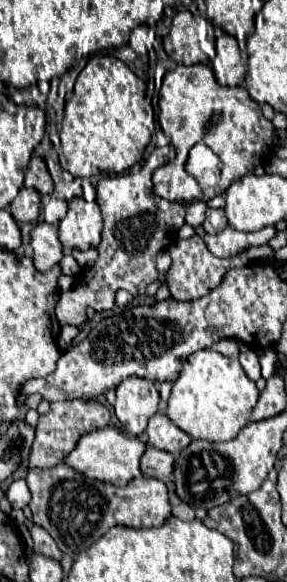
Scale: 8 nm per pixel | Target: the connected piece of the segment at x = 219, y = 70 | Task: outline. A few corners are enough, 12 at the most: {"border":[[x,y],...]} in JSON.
{"border":[[230,34],[216,38],[214,76],[242,86],[246,56]]}

